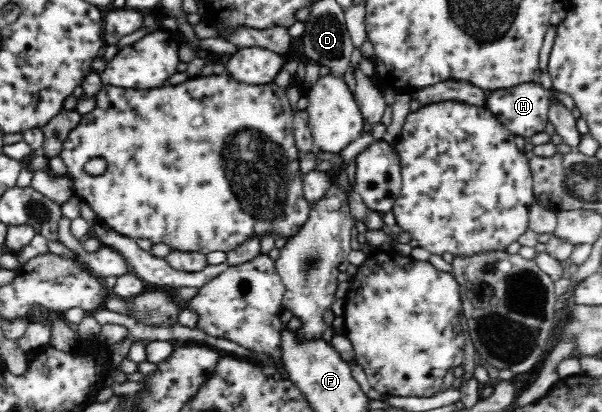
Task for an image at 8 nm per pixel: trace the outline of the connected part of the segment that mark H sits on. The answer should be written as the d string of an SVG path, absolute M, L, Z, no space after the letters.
M526 81L520 83L520 85L486 91L484 103L482 103L486 106L486 109L496 116L498 122L506 126L513 134L521 135L523 138L530 138L535 133L544 131L551 104L549 90L544 89L540 82L534 81Z

